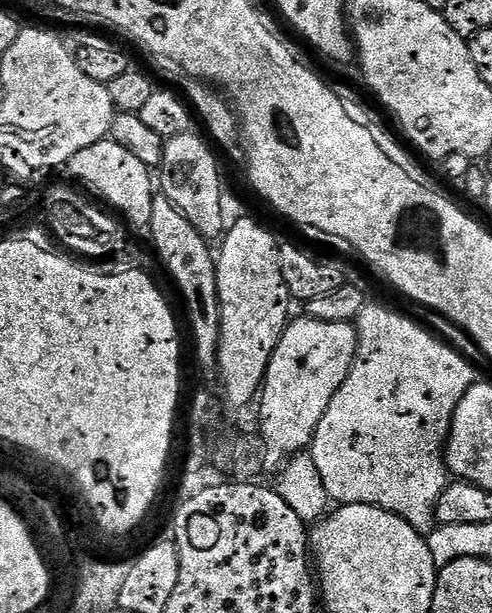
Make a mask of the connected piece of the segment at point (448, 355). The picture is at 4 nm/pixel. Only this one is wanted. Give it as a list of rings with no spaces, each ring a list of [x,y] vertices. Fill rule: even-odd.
[[[365,305],[355,325],[357,355],[353,367],[313,433],[311,455],[315,467],[334,503],[377,506],[407,520],[420,534],[428,535],[435,526],[439,496],[443,496],[451,481],[445,464],[449,421],[455,416],[457,399],[467,396],[475,384],[473,366],[463,355],[432,338],[423,327],[385,306]],[[417,401],[421,401],[417,407],[408,406],[408,402]]]

